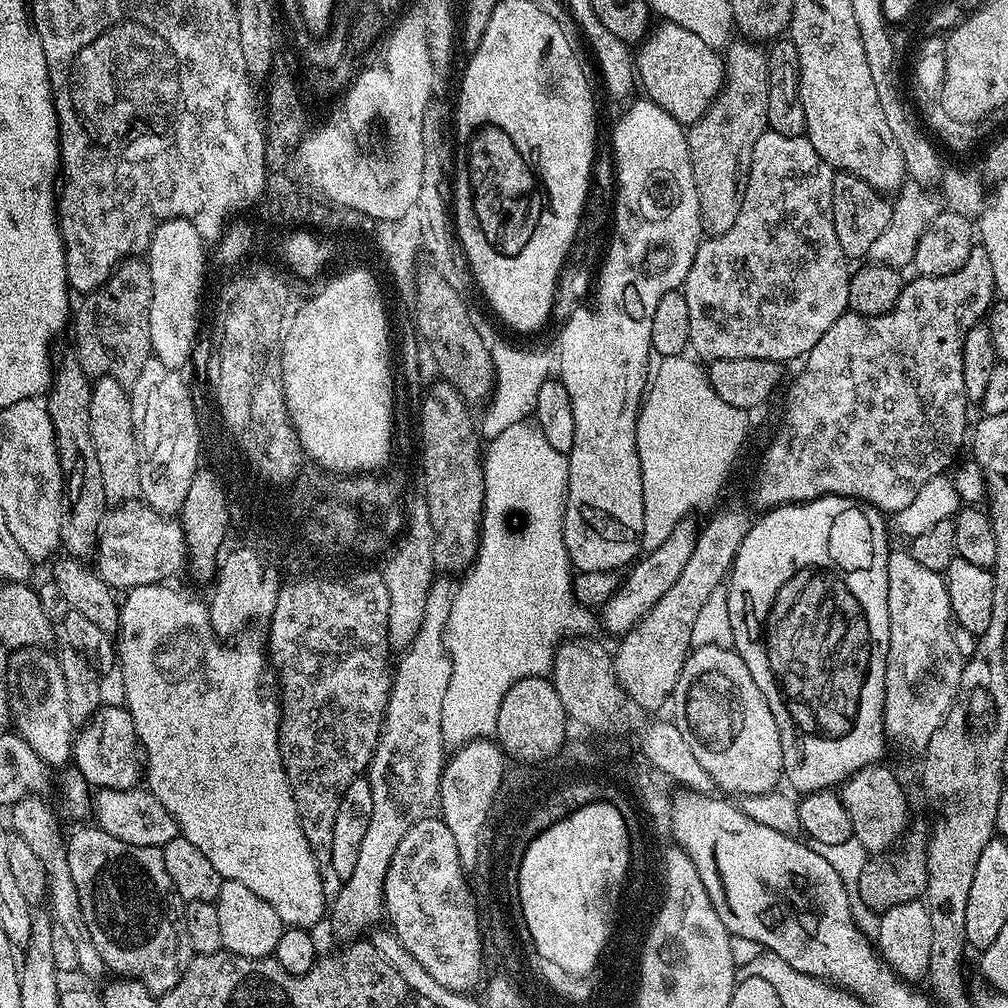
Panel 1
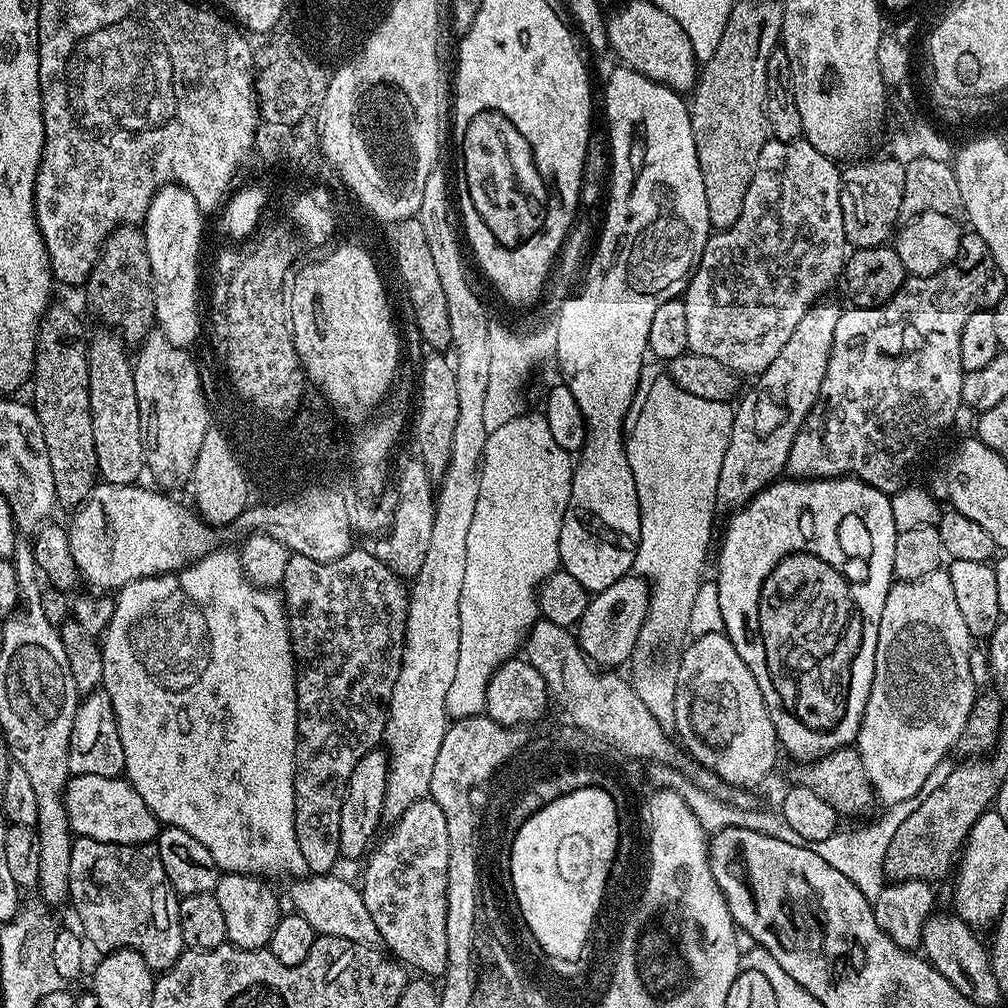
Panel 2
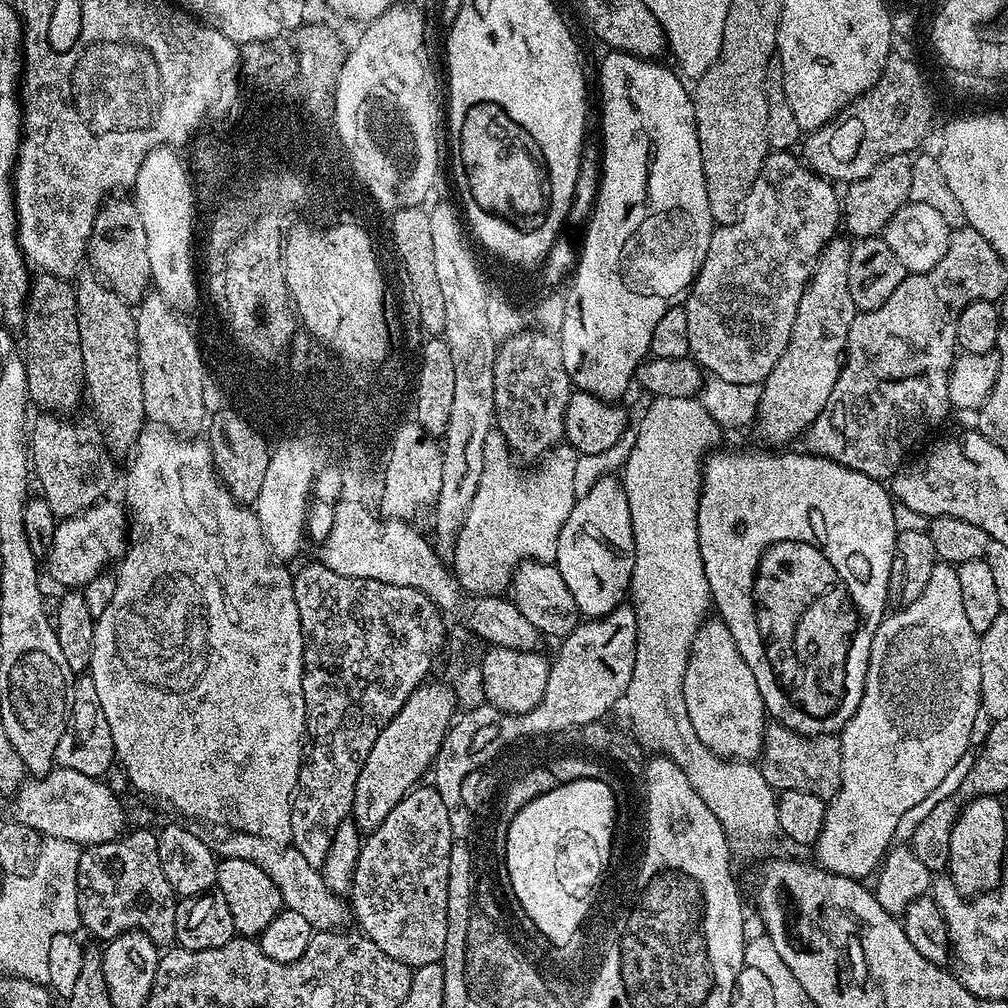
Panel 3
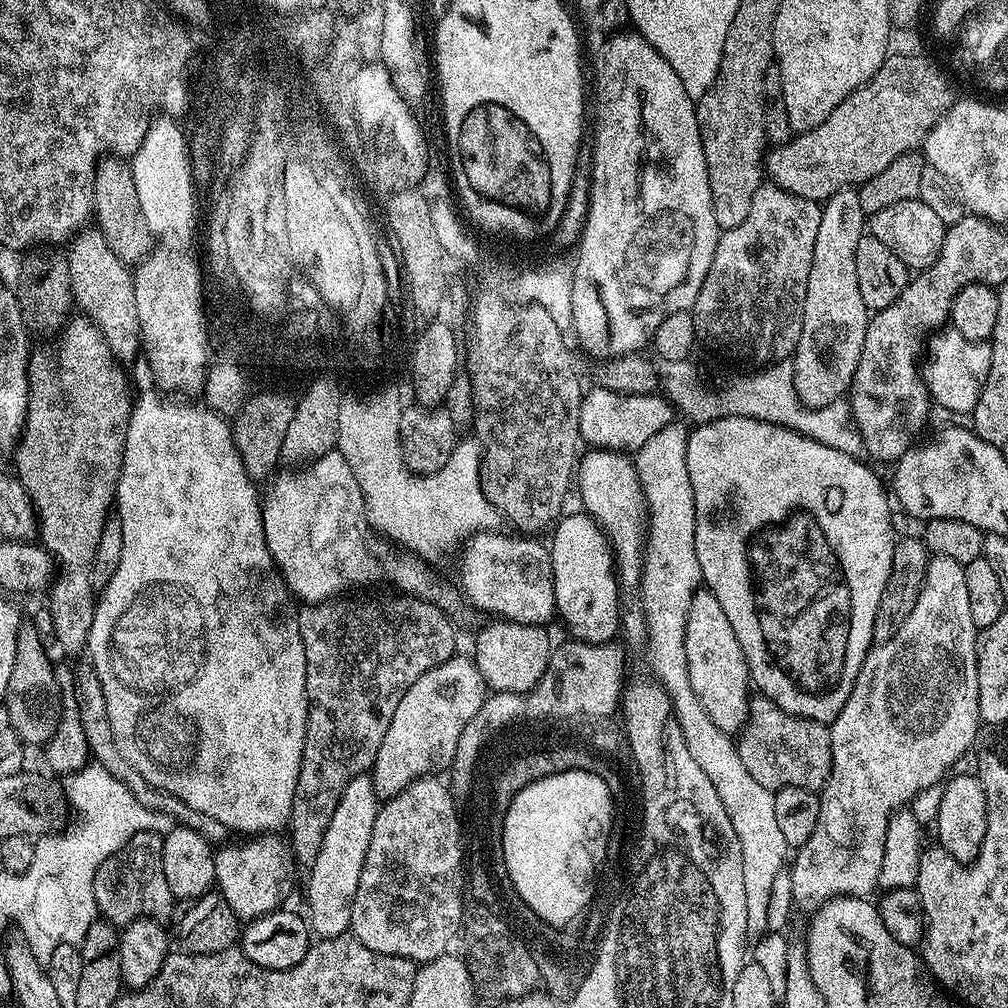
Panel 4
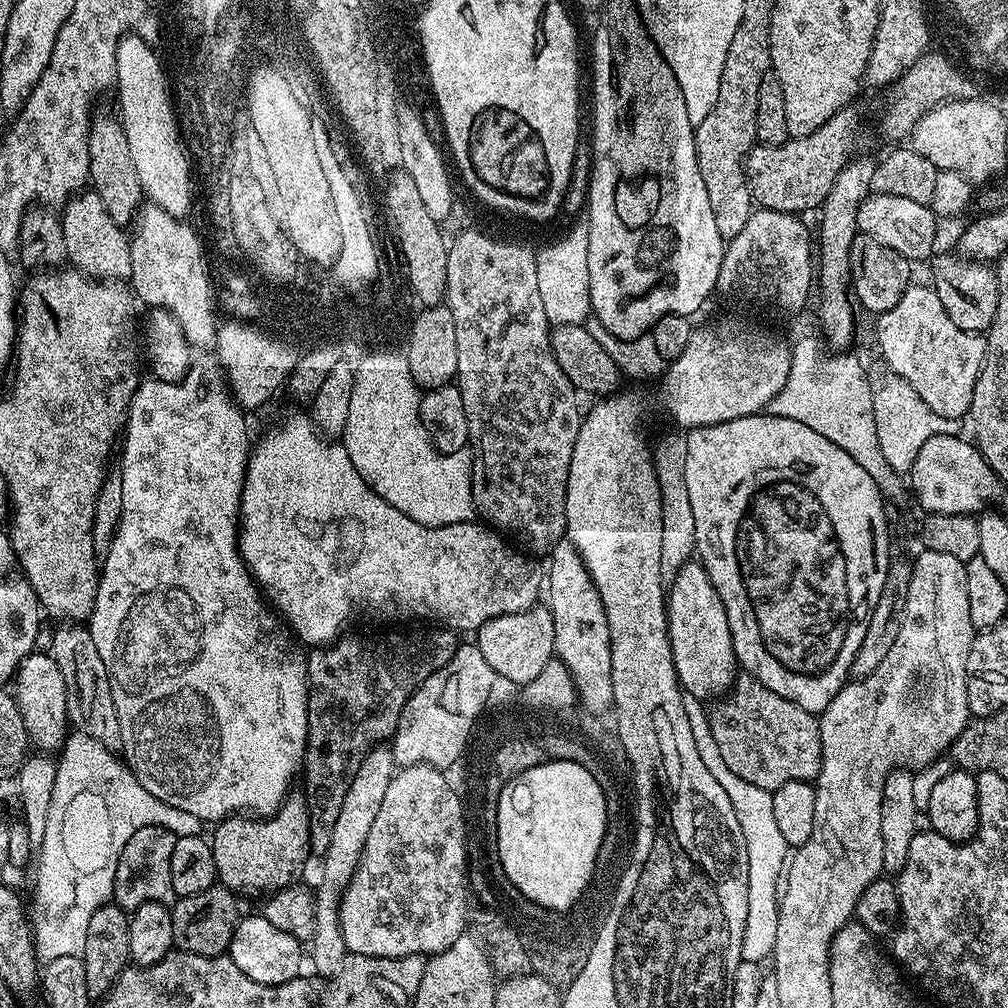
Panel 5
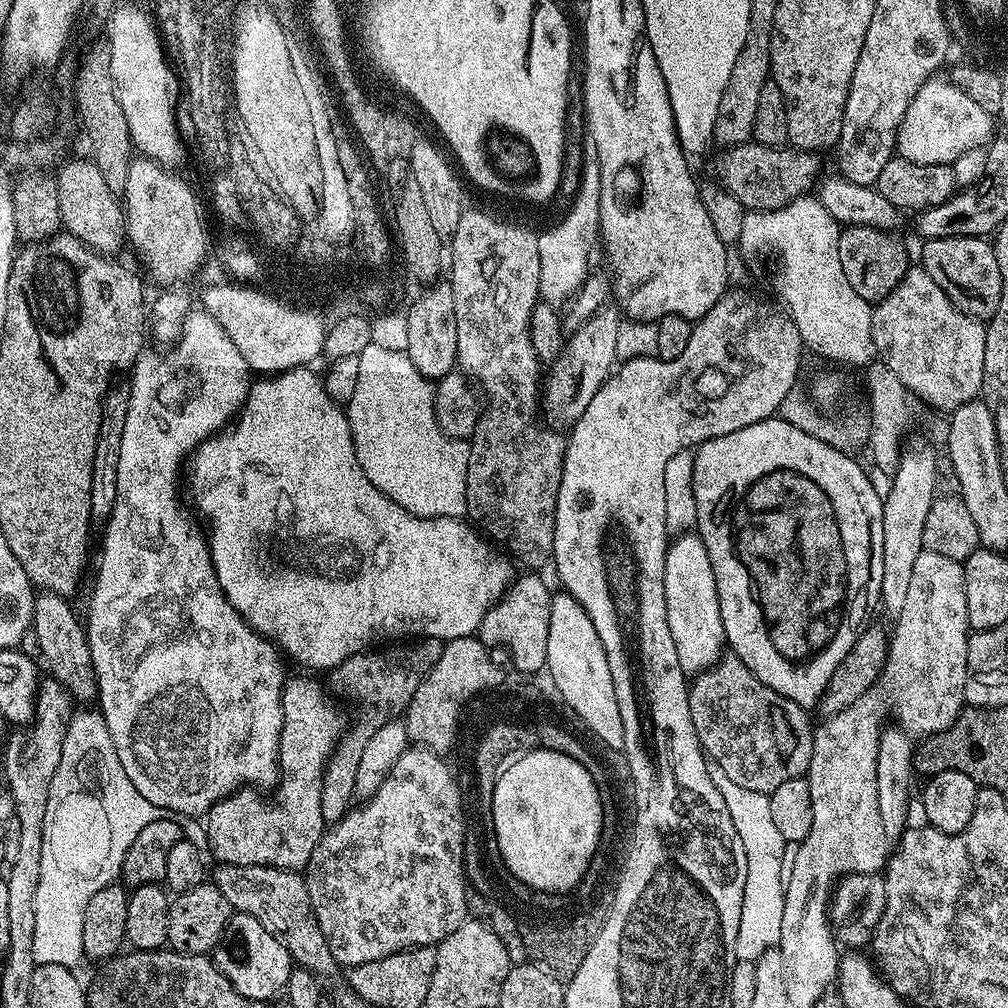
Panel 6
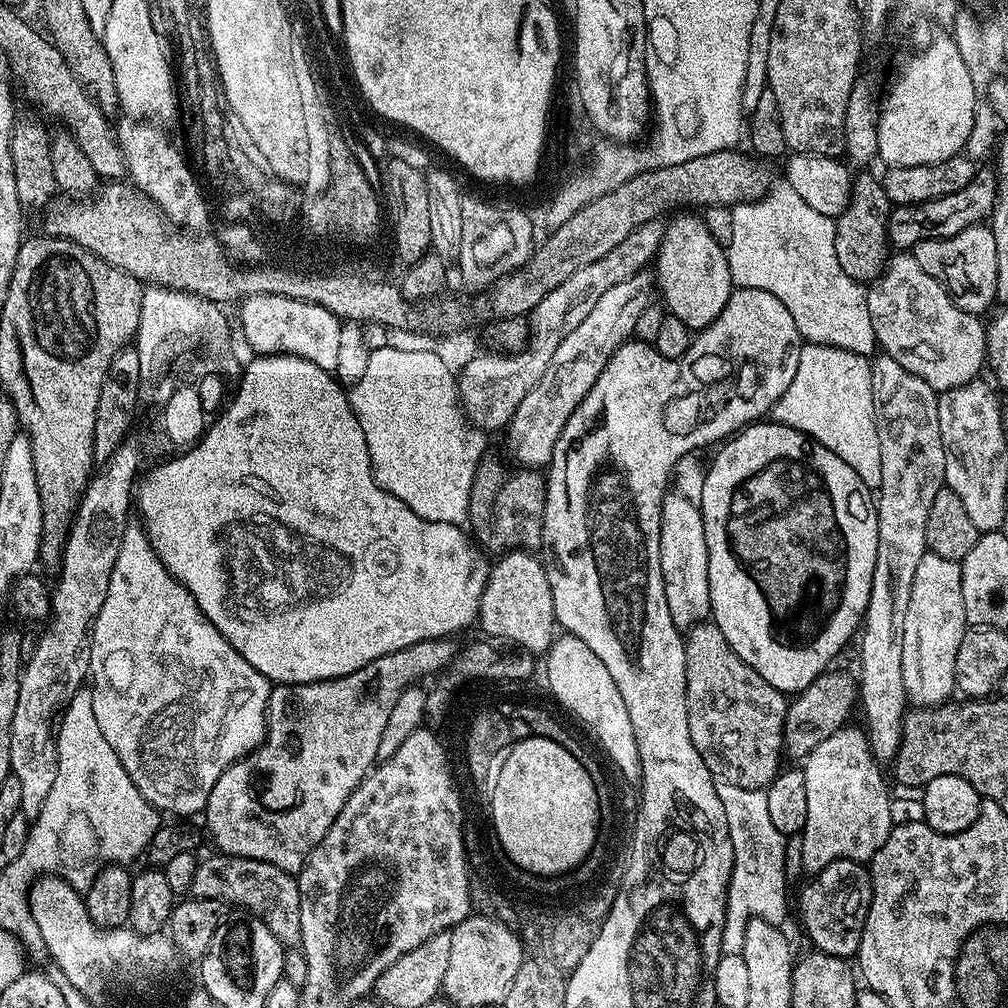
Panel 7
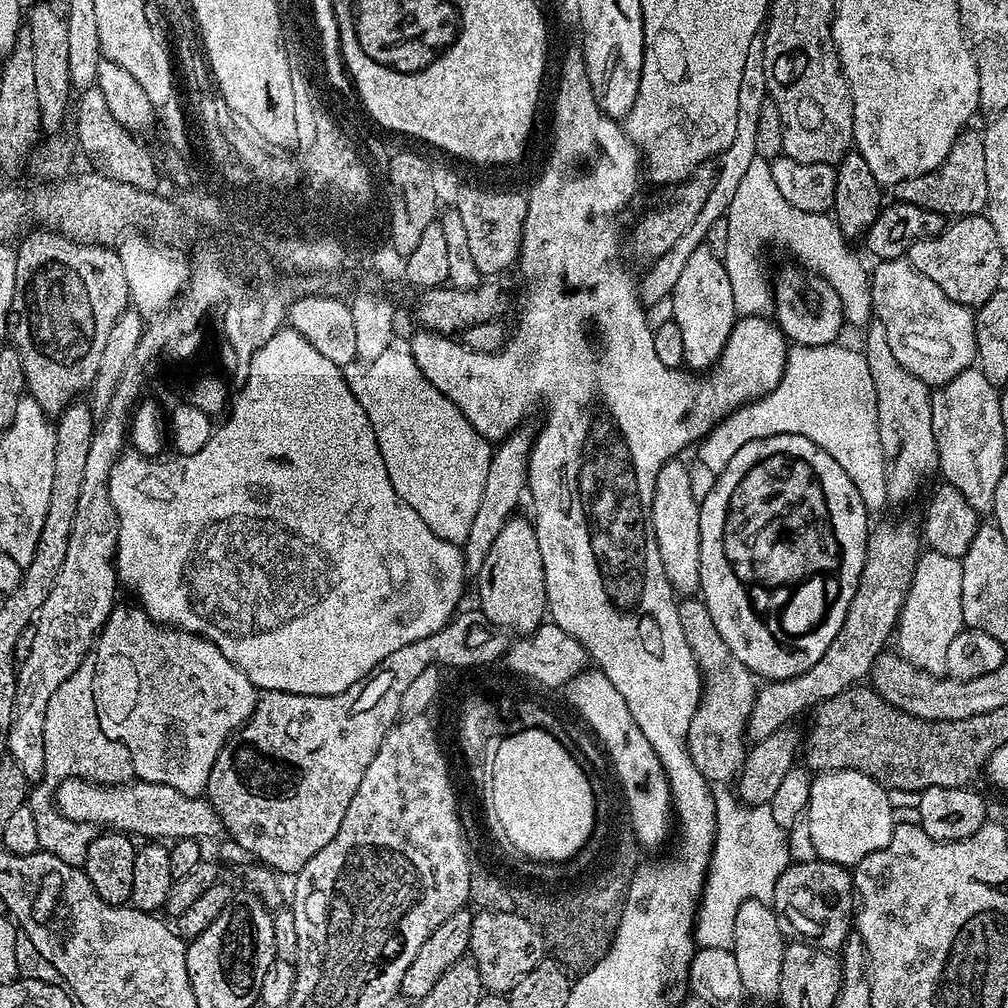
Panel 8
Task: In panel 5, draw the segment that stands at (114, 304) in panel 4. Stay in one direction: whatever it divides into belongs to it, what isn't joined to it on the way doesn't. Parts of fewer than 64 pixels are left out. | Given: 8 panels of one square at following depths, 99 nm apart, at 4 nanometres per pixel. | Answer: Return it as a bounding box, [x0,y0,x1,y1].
[60,190,131,281]

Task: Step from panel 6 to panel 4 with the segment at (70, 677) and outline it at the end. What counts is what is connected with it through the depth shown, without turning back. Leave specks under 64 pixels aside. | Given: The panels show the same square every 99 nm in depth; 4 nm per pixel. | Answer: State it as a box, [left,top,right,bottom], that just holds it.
[76,662,230,846]

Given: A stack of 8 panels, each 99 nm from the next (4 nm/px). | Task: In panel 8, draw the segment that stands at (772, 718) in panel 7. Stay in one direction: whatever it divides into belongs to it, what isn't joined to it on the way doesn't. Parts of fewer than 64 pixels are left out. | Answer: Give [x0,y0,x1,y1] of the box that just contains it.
[678,599,757,781]

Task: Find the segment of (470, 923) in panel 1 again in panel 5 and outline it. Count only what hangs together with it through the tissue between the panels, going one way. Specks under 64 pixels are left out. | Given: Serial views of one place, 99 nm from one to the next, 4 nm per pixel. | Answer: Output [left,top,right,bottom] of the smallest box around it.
[340,764,468,958]

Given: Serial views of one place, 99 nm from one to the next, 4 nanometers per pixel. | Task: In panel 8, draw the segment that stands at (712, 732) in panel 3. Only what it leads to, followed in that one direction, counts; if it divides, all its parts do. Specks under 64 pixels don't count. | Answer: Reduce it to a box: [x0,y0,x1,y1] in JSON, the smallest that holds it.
[652,459,700,598]

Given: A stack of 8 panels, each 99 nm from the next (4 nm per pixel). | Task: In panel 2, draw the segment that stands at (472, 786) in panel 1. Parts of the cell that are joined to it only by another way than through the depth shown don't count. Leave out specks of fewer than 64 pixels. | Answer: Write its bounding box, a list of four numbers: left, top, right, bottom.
[428,714,529,850]

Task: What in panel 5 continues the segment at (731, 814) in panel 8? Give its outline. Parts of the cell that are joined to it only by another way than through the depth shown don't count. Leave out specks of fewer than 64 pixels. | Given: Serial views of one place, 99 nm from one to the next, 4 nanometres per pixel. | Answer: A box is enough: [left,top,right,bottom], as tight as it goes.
[684,695,790,965]

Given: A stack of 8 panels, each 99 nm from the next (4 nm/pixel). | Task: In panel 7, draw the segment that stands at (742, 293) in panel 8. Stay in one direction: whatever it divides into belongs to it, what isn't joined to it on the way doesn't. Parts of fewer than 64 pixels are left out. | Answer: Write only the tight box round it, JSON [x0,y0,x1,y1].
[726,180,878,357]

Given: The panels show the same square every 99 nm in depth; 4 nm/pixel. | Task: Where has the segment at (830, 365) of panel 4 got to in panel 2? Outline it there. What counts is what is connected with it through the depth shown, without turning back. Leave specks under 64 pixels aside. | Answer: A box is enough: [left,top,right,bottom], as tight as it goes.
[717,302,841,510]

